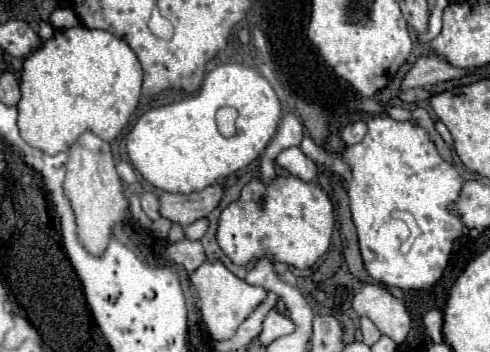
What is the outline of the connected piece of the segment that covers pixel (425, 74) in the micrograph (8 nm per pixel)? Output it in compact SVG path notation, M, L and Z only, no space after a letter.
M428 54L416 60L412 70L406 74L402 82L402 90L418 88L418 86L434 86L438 82L454 80L464 74L472 74L474 70L460 70L450 66L446 60L440 60L436 54Z

